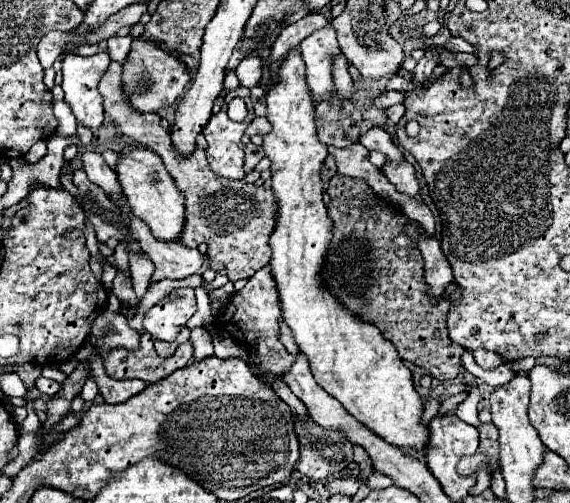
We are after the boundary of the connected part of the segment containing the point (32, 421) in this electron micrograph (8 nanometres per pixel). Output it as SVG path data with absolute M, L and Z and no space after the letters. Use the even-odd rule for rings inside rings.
M32 400L27 401L26 408L28 416L21 424L18 424L19 434L23 434L23 432L36 432L41 426L41 422L34 411L34 402Z

